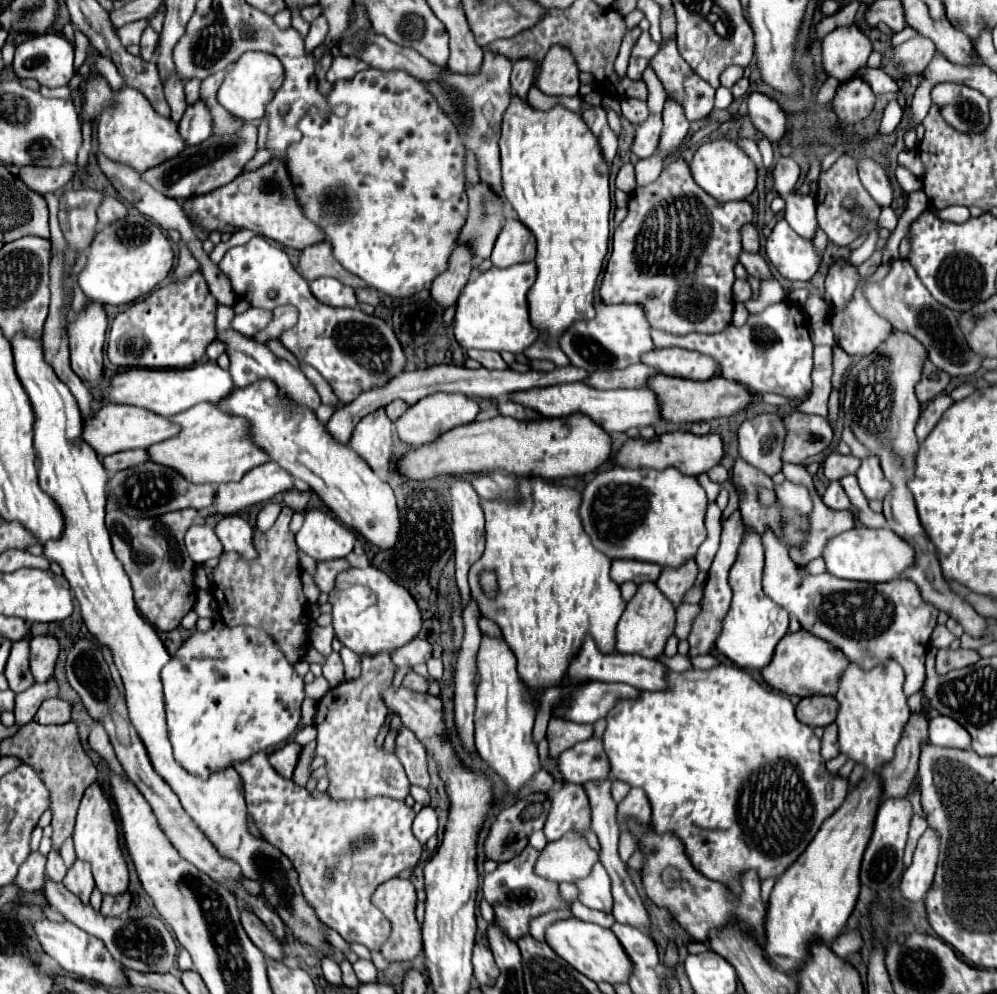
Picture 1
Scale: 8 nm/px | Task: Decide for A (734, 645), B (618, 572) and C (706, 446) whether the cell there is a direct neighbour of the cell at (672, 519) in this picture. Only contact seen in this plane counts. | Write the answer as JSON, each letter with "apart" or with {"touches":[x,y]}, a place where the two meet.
{"A":"apart","B":{"touches":[639,560]},"C":{"touches":[654,468]}}

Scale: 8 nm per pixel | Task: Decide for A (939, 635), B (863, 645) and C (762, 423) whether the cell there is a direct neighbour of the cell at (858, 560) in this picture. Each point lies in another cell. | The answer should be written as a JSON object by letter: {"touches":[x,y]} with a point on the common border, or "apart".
{"A":"apart","B":{"touches":[861,580]},"C":"apart"}

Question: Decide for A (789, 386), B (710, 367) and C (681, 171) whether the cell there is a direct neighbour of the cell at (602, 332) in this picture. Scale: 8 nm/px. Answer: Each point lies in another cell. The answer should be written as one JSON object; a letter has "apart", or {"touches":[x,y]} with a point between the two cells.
{"A":{"touches":[651,338]},"B":{"touches":[646,353]},"C":{"touches":[630,303]}}

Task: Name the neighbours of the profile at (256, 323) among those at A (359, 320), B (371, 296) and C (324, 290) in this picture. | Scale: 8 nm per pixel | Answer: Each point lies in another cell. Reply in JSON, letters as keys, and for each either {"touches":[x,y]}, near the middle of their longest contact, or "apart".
{"A":{"touches":[262,308]},"B":"apart","C":"apart"}

